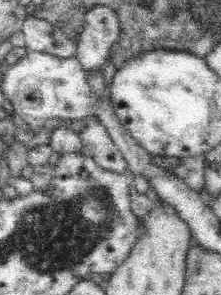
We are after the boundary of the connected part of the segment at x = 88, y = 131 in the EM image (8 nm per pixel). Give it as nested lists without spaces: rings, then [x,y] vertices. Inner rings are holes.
[[[86,115],[84,127],[78,134],[80,136],[80,151],[85,156],[92,156],[98,166],[106,171],[112,171],[117,175],[125,175],[128,172],[128,164],[122,152],[112,141],[105,125],[97,118],[97,115]]]

